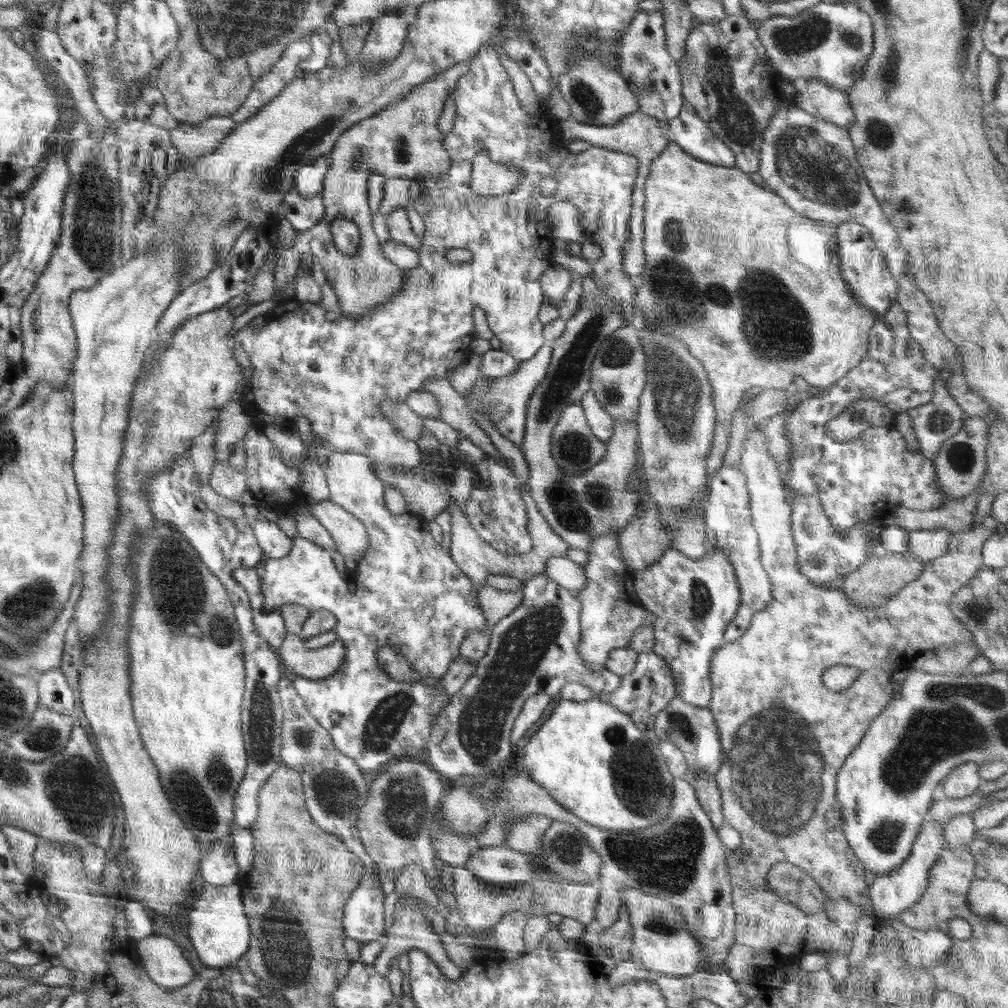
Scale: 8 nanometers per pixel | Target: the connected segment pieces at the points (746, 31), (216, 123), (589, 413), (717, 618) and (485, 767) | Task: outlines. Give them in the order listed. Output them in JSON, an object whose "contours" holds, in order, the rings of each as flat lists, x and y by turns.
{"contours":[[[727,15,720,22,702,23,698,28,692,28,685,44,684,56,679,62,681,96,685,104,692,107,712,132,732,150,735,167,748,174,758,172,763,132,779,105,784,102,774,85,775,71,753,24,746,17,737,15]],[[212,116,200,124,181,123,172,130,169,130,171,143,180,153,186,155,186,161,200,155,212,153,219,144,229,136,237,124,229,116]],[[588,390,579,400,587,418,587,424,596,439,608,442,613,436,613,418,603,409,596,395]],[[669,546,652,566,646,570,635,570,632,574,638,600,657,618,653,622,655,641,652,651,664,658,671,668,677,697,696,707,709,707,712,692,711,660,717,648,723,645,724,630,736,614,740,600,736,573,728,563,728,556,715,546,699,560,691,561,678,549]],[[544,572,533,576,523,584,521,603,509,612,507,617,499,620,492,628,491,641,484,657,479,659,475,673,464,683,450,702,439,714,432,725,428,742,425,744,426,762,445,778,462,781,494,772,500,764,508,764,513,756,514,745,511,741,511,730,524,702,529,696,545,692,552,696,568,683,577,682,589,688,596,699,608,701,613,690,620,686,621,677,607,668,592,670,579,657,578,649,581,639,579,614,580,599,567,588,556,584]]]}

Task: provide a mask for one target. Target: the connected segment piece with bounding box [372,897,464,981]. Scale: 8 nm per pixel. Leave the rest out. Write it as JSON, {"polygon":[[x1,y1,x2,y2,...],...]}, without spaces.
{"polygon":[[413,897,412,904,406,904,402,910,398,910,394,914,394,924,390,928,386,928,383,937,383,950,379,957,373,962,373,968,376,973,386,976,390,970,390,964,404,952,408,953,410,950,422,950,426,956,430,957,436,964,436,968,440,970,442,976,450,981,456,981,461,978,464,972,461,971,457,964,454,964,448,957,446,950,443,948,439,940,439,936,432,932,430,922,426,920,424,908,427,908,427,902,424,899]]}

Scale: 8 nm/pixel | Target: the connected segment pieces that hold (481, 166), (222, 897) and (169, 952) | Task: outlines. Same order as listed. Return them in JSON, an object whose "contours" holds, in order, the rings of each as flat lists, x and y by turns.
{"contours":[[[478,153,472,163,469,189,480,196,510,194,523,179,519,168,512,163,492,162,486,154]],[[206,882,192,909,188,909,188,938,207,968,224,967,235,963,248,950,251,934,242,897,238,882,226,886]],[[152,935,136,945,136,953,151,980,164,988,178,988,194,979,194,970,176,940]]]}

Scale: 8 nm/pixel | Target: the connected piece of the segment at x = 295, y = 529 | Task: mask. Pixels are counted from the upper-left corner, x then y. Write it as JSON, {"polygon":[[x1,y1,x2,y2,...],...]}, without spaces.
{"polygon":[[326,500,317,503,311,502,306,504,306,506,300,506,300,508,296,510,294,524,290,525,289,528,285,521,282,521,279,525,285,533,292,538,298,534,302,538,311,540,318,546,331,552,335,569,340,572,342,577,346,578,350,590,354,589,354,583,352,581,349,582,348,578,349,568,358,566,358,563,369,547,369,536,366,527,359,518,356,518,356,516,350,514,350,512,344,510,340,505]]}

